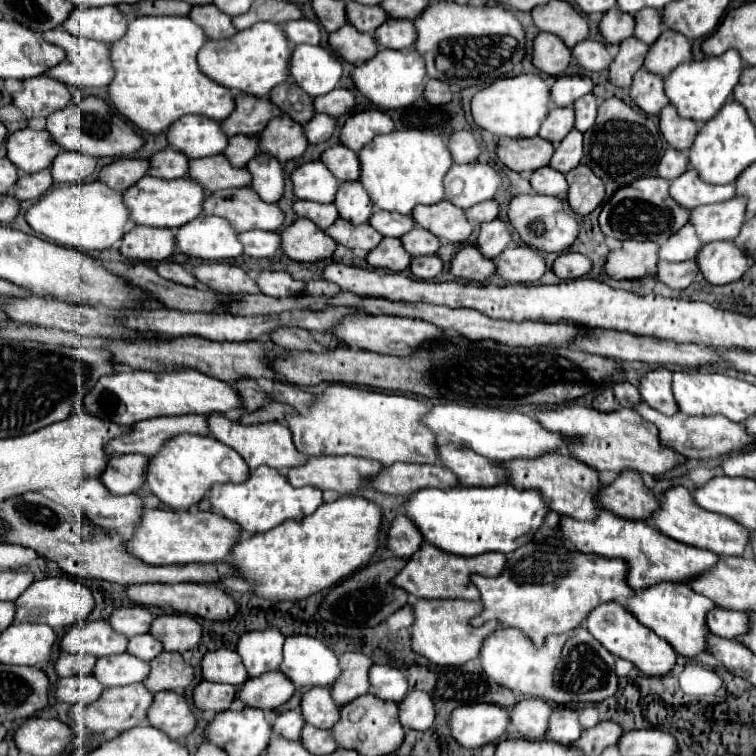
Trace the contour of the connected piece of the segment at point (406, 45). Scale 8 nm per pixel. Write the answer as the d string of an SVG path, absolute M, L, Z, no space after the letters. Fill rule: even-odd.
M387 19L375 33L377 45L385 49L411 49L415 45L415 25L409 19Z

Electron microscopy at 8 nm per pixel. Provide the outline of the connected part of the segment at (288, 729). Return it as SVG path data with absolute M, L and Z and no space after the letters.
M283 711L283 713L279 713L273 729L275 729L275 733L279 733L281 737L285 737L289 741L299 741L303 725L305 725L305 719L303 719L301 711Z

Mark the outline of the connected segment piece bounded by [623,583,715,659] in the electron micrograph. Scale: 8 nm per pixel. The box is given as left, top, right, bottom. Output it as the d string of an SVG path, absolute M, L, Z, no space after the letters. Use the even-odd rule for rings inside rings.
M655 583L637 591L623 605L637 617L639 623L655 631L665 641L669 641L677 653L691 659L705 651L705 637L709 633L705 625L705 615L715 605L711 599L695 593L687 583Z

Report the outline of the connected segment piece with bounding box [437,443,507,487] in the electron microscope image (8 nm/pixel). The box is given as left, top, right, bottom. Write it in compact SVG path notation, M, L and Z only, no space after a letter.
M451 443L437 445L437 457L441 465L453 471L459 483L465 487L493 487L497 483L505 483L505 471L495 463L489 465L489 459L473 453L471 449Z

